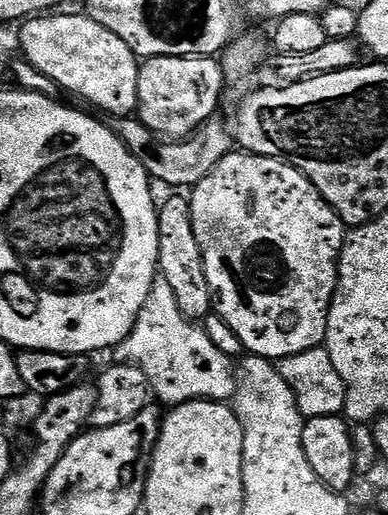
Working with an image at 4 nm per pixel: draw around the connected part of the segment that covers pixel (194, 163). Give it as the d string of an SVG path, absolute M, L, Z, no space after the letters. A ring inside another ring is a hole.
M120 119L115 122L117 135L126 143L126 147L142 163L153 182L161 181L164 185L188 185L195 187L222 163L227 153L233 152L234 137L231 132L224 133L224 125L220 119L213 119L201 125L191 137L187 139L162 139L159 133L150 131L138 119Z

